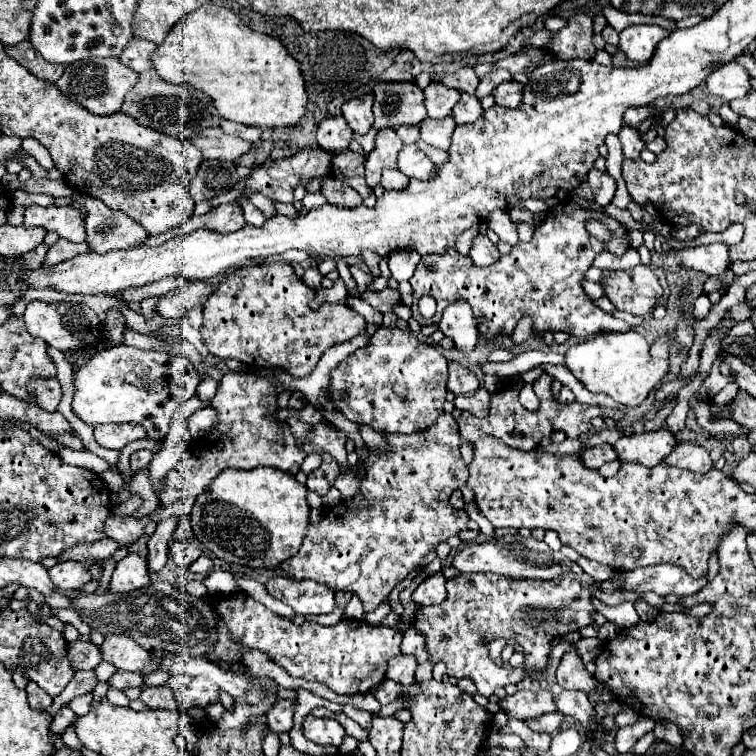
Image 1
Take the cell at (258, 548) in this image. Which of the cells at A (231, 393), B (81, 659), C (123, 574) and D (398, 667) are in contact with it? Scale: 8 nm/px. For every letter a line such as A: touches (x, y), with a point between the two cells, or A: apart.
A: touches (243, 469)
B: apart
C: apart
D: apart

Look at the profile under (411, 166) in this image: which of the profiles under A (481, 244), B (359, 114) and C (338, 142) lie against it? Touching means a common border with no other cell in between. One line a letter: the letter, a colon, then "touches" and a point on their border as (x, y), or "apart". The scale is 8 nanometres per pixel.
A: apart
B: apart
C: apart

